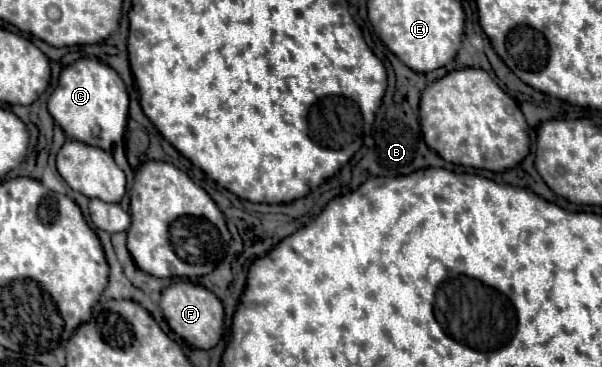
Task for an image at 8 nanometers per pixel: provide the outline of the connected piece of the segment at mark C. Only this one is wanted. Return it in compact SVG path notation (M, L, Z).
M82 57L62 69L60 83L48 99L48 111L70 139L114 153L124 143L128 121L128 93L120 75L106 63Z

